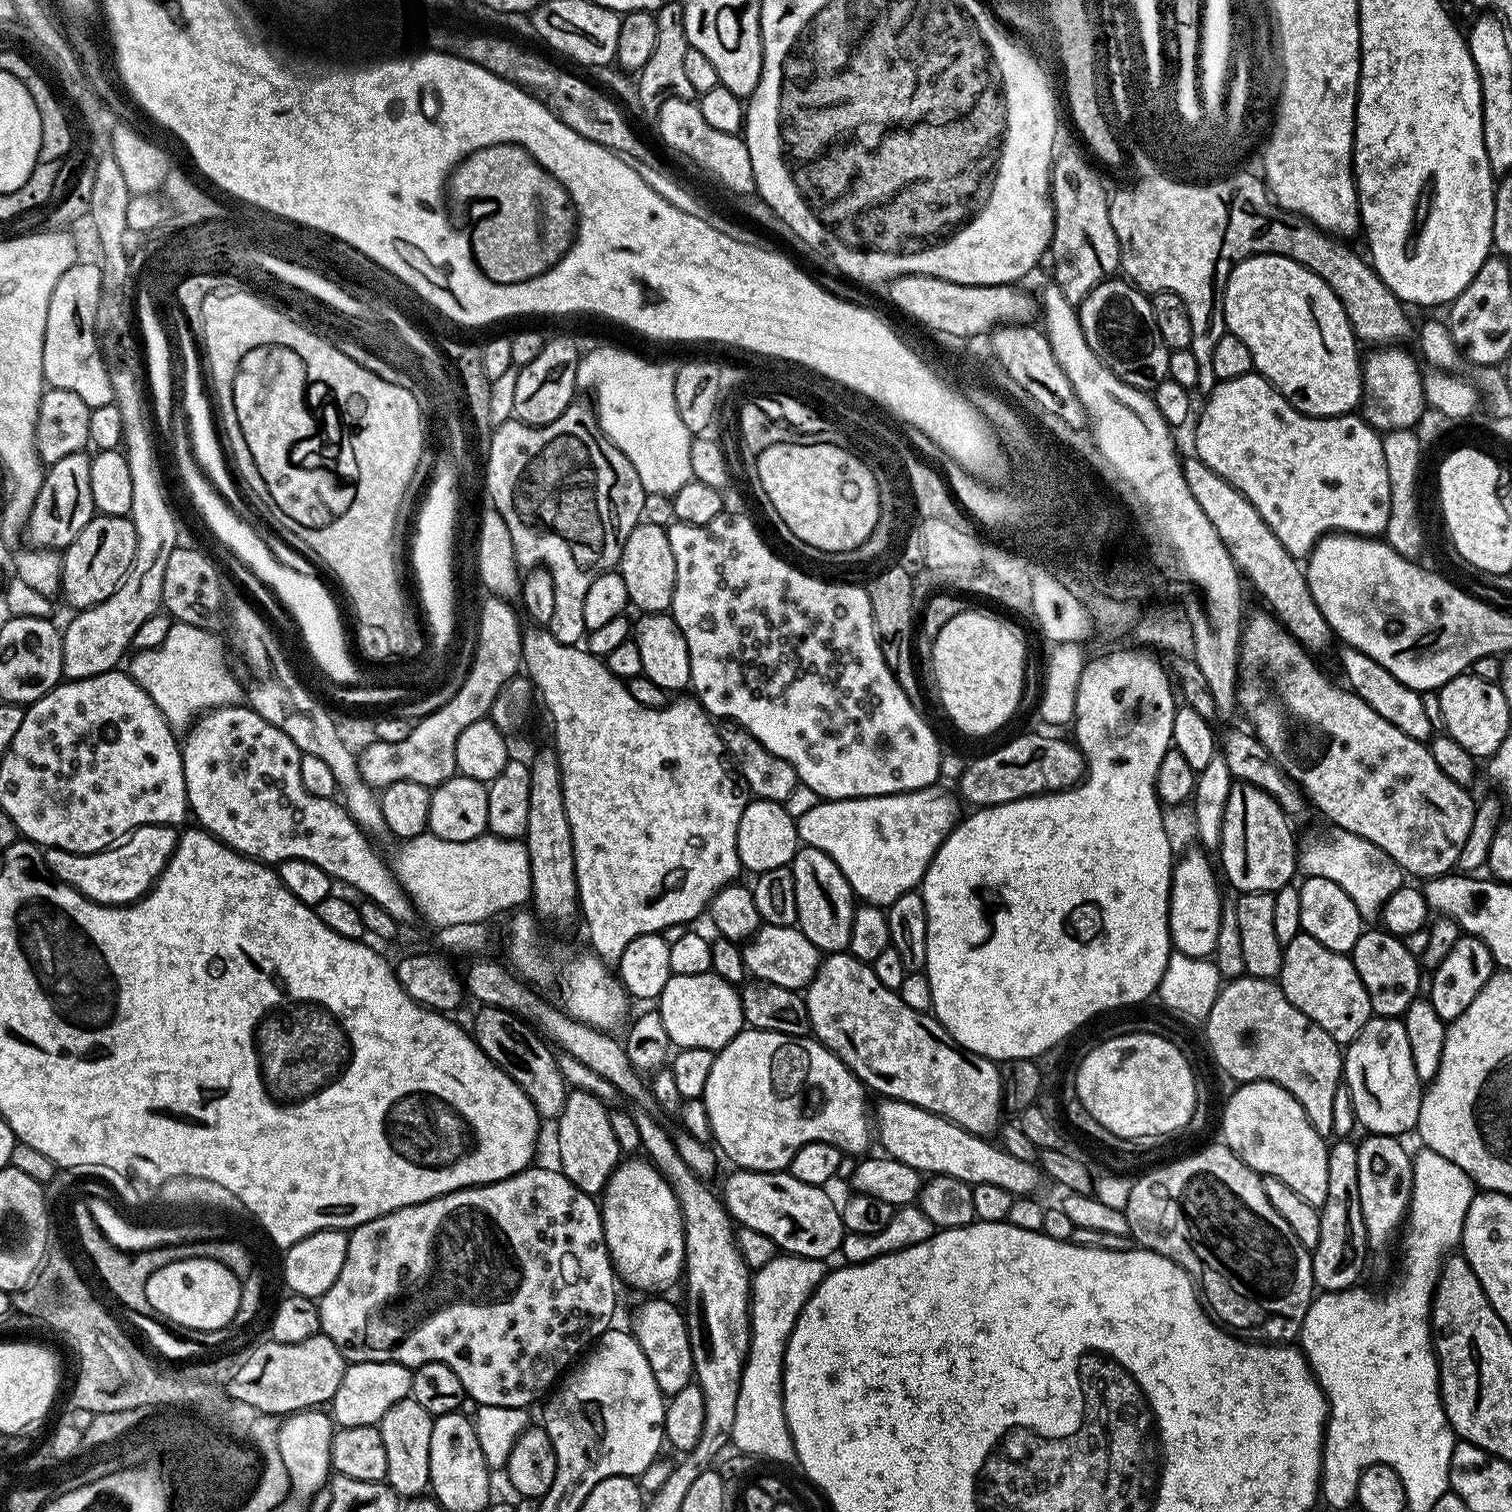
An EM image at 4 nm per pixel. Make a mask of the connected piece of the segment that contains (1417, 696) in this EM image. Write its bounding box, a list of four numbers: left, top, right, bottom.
[1340,646,1433,742]

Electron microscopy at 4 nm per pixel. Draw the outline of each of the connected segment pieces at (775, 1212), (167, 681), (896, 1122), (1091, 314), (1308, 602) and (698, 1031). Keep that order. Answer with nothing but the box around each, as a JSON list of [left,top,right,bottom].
[[722,1170,846,1261],[132,622,245,729],[874,1098,1042,1197],[1079,278,1168,393],[1183,456,1333,649],[658,971,745,1050]]

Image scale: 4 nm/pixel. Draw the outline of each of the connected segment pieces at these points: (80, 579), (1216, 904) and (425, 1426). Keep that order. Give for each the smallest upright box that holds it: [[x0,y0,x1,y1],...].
[[60,515,138,610],[1168,850,1222,958],[378,1400,433,1498]]

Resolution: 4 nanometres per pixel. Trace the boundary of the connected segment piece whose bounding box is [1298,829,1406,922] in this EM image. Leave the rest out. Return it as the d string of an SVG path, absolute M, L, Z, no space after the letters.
M1340 829L1333 833L1312 839L1305 848L1303 845L1298 862L1299 871L1304 876L1330 878L1330 882L1338 882L1338 886L1350 894L1350 902L1358 906L1358 914L1366 922L1372 922L1375 916L1377 919L1381 915L1390 894L1405 887L1406 873L1382 849L1374 846L1374 842Z

